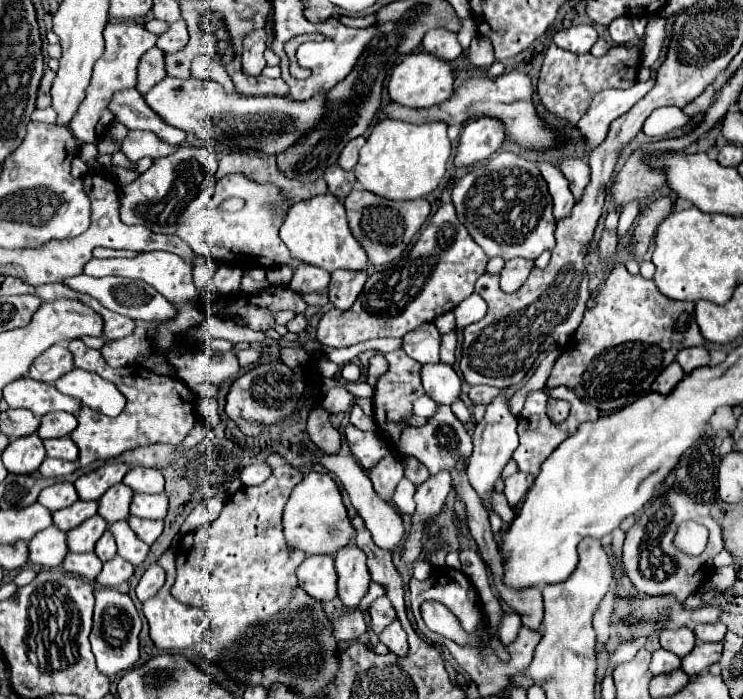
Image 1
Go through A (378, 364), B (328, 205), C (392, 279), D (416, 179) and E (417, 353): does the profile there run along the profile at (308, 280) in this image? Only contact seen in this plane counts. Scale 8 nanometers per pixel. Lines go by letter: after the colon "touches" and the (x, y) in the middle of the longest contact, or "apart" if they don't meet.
A: apart
B: touches (314, 266)
C: apart
D: apart
E: apart

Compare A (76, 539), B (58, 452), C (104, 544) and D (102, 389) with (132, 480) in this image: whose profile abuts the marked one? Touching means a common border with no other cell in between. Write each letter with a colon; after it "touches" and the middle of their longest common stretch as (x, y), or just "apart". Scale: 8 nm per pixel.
A: apart
B: apart
C: apart
D: apart

